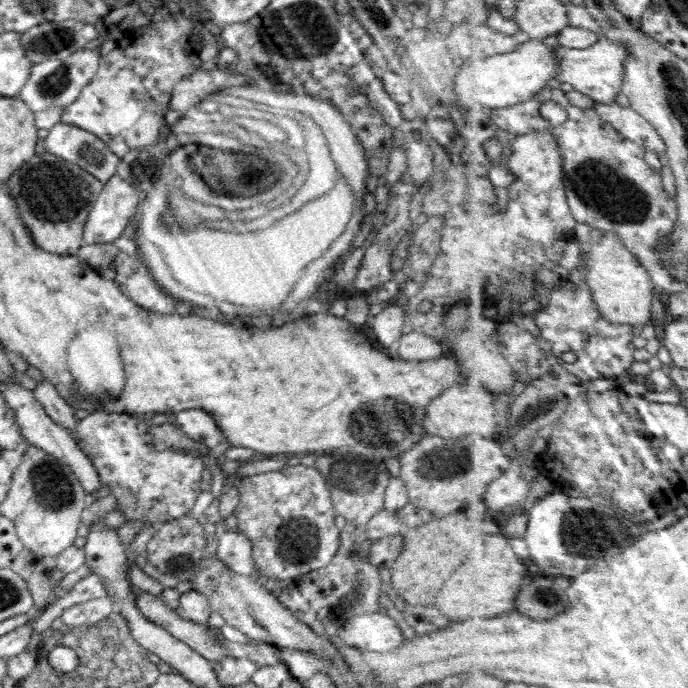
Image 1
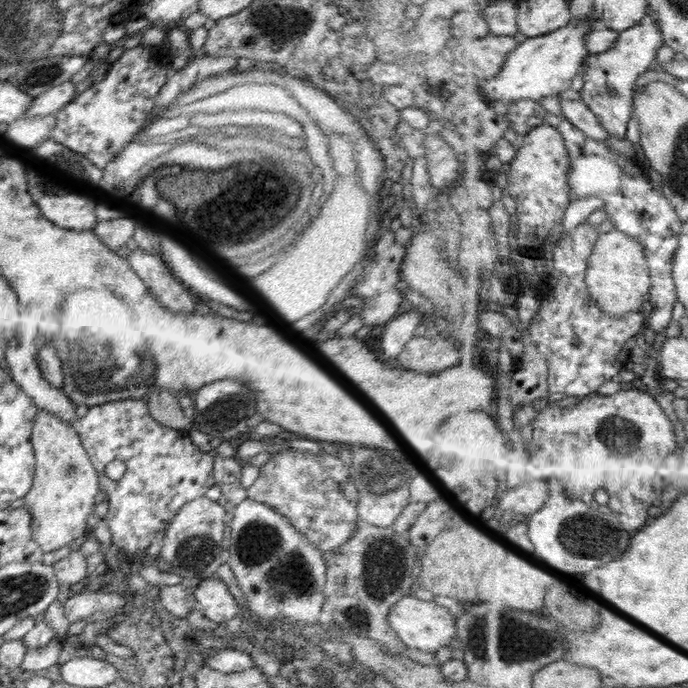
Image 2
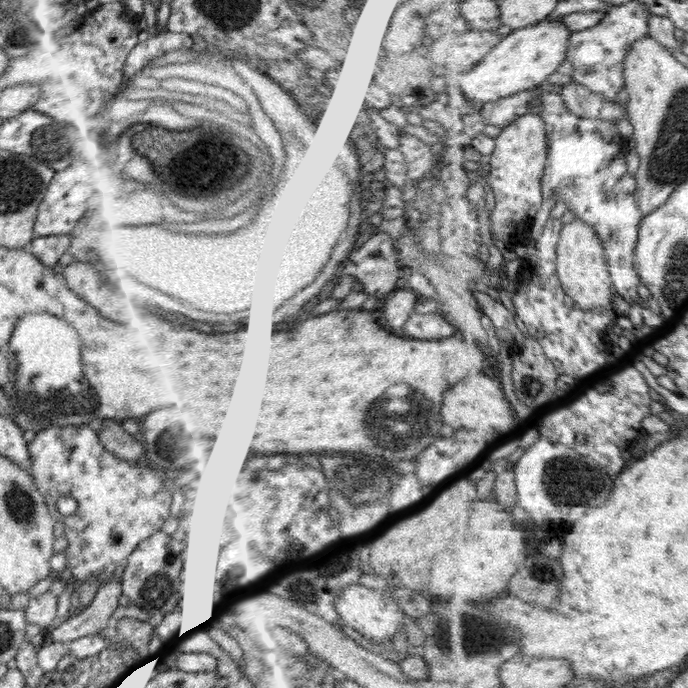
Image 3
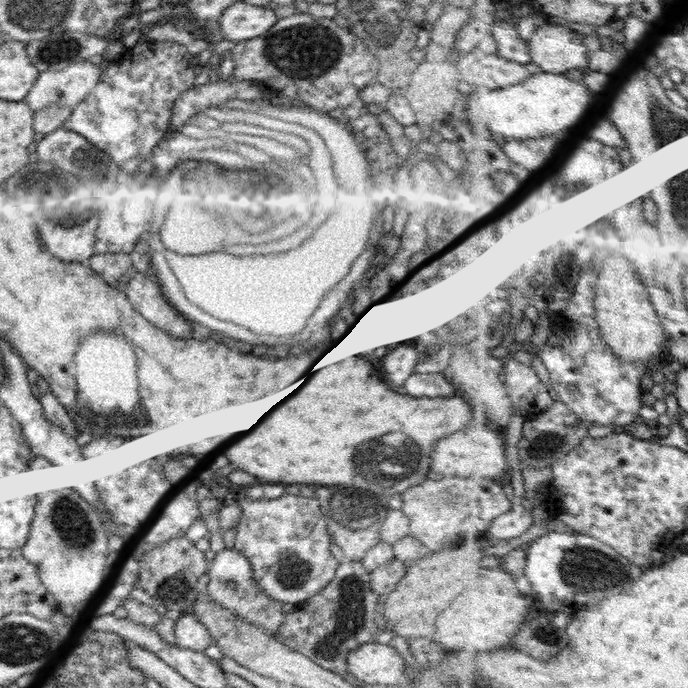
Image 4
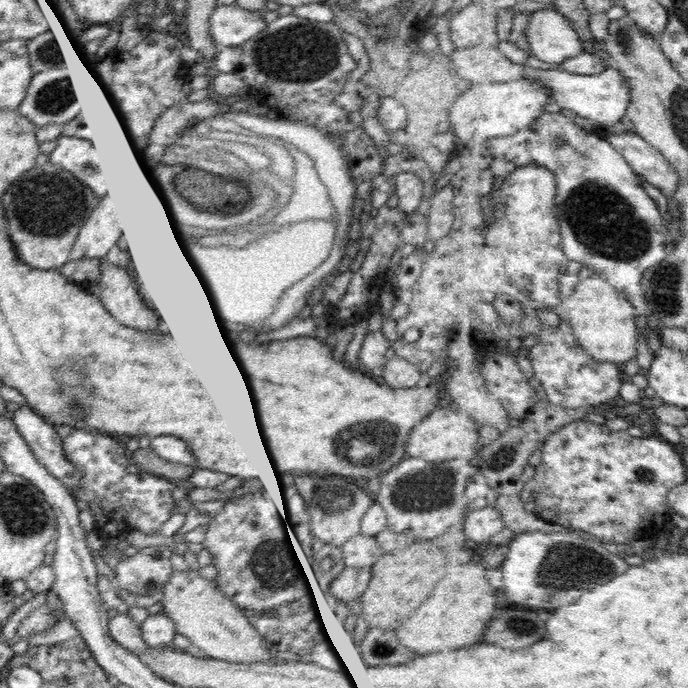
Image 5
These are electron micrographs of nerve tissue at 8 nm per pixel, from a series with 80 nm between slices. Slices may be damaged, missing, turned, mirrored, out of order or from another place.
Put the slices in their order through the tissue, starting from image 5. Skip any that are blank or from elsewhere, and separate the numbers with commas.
5, 1, 4, 3, 2

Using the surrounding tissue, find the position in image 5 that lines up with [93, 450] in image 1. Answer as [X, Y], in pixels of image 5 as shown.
[68, 471]

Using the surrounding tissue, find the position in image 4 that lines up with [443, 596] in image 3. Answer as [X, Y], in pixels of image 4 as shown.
[455, 648]

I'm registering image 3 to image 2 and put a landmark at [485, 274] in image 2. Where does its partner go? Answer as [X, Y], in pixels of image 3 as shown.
[470, 258]

